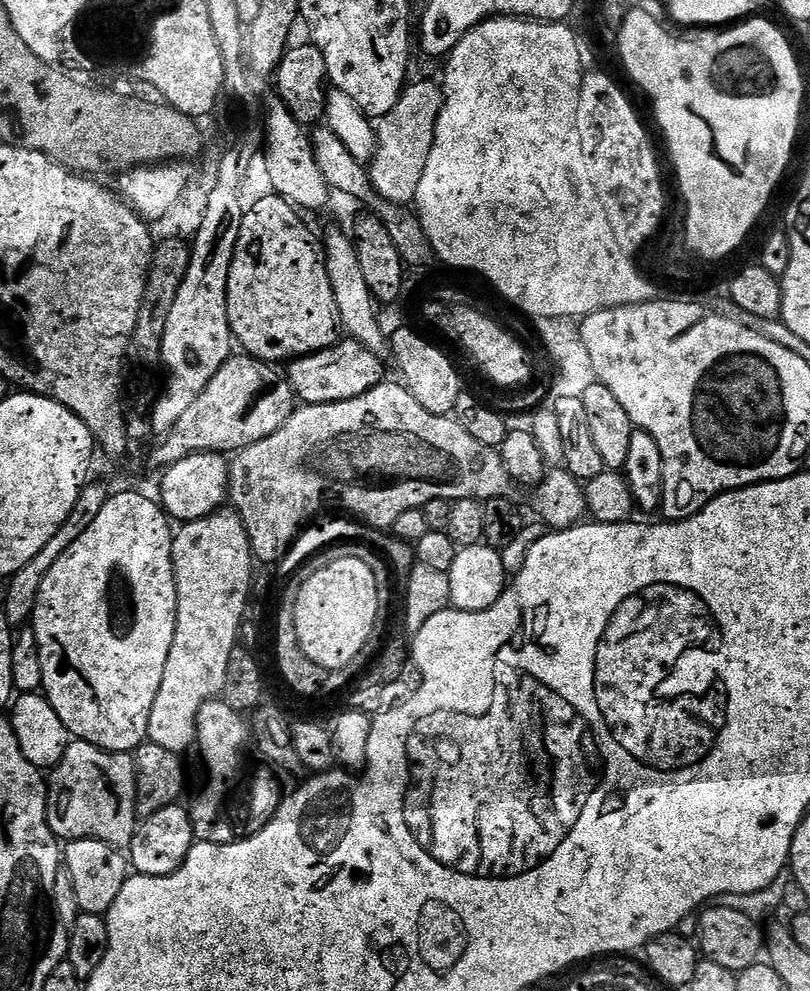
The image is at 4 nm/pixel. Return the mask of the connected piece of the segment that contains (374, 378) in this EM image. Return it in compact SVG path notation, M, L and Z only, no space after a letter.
M344 338L321 352L297 356L287 365L286 379L295 399L304 404L346 402L350 398L358 398L358 394L366 394L366 390L374 390L374 386L382 383L385 379L384 364L380 359L377 353L366 350L366 346L357 340Z

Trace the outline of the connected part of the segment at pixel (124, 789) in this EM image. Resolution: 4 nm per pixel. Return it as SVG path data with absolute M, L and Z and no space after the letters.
M73 739L62 762L51 769L48 824L61 841L94 838L115 848L131 845L138 827L136 761L126 752L107 752L85 740Z

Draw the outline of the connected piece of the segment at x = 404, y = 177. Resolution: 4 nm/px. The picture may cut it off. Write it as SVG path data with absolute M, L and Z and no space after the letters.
M420 80L417 84L409 83L405 87L404 93L400 96L400 101L394 106L394 110L390 110L390 114L383 117L378 124L378 147L370 161L370 175L372 178L372 184L378 190L378 194L382 198L386 198L390 202L395 204L402 204L405 206L411 205L416 199L418 194L418 182L422 182L422 174L426 174L426 162L430 158L430 150L434 146L434 138L436 137L436 127L438 126L438 118L440 117L440 111L444 105L444 90L439 83L431 84L428 80Z

